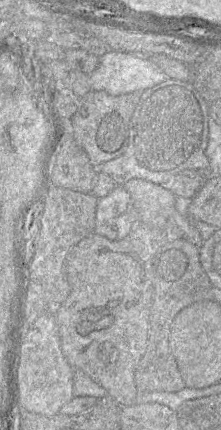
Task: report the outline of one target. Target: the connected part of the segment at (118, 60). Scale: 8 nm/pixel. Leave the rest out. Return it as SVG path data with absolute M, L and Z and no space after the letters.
M108 50L99 57L97 68L89 75L89 84L92 90L118 96L144 91L167 79L149 56Z

